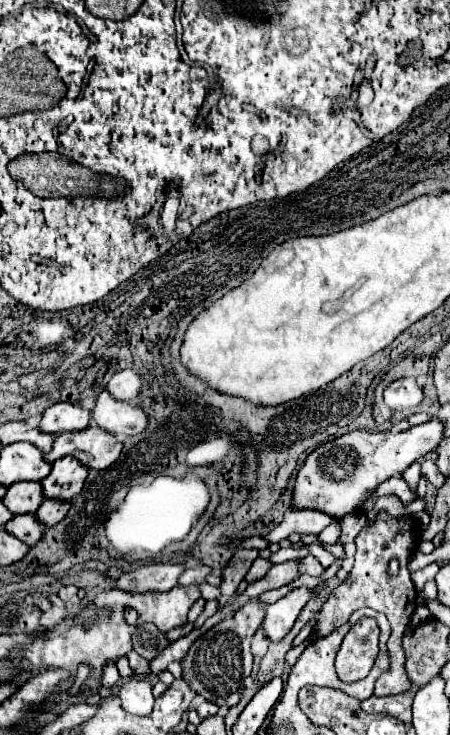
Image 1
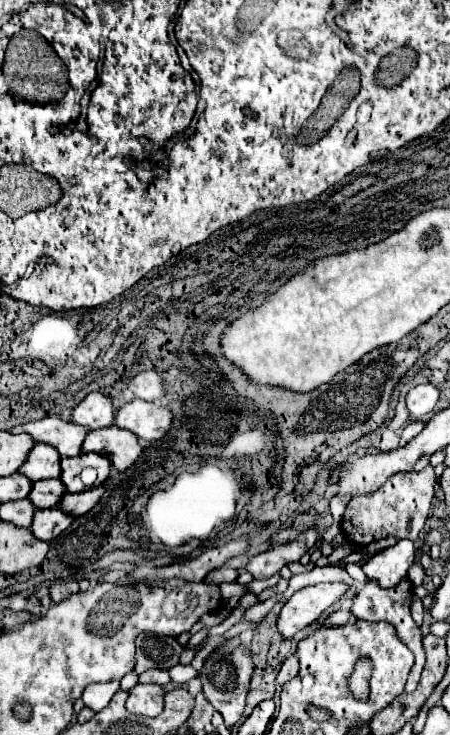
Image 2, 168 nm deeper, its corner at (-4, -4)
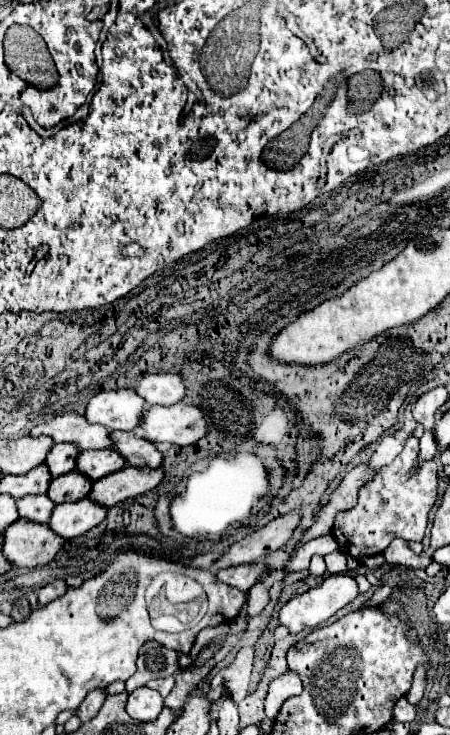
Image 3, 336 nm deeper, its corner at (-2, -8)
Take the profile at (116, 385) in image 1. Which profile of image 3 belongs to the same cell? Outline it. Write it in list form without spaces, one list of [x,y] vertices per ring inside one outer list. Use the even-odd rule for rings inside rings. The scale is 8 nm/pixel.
[[[174,373],[146,375],[136,387],[136,393],[148,405],[174,405],[184,397],[184,383],[182,377]]]

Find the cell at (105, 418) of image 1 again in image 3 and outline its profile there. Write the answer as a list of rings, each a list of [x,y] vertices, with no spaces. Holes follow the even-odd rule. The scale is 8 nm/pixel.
[[[176,403],[170,407],[150,407],[142,417],[138,425],[144,433],[144,439],[156,443],[156,445],[192,445],[198,439],[206,435],[206,419],[198,407],[186,405],[186,403]]]

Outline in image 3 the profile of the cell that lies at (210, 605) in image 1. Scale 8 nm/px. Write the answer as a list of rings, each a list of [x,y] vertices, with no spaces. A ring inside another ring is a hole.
[[[146,641],[140,647],[138,661],[136,661],[136,673],[126,681],[126,691],[132,693],[138,687],[144,687],[146,681],[176,675],[180,671],[178,665],[178,653],[174,649],[166,649],[164,645],[156,641]]]

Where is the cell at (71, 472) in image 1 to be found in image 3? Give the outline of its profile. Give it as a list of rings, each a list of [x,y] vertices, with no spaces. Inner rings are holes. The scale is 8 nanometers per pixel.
[[[112,449],[100,451],[82,451],[76,459],[76,471],[88,477],[90,481],[102,479],[124,467],[124,459],[116,455]]]

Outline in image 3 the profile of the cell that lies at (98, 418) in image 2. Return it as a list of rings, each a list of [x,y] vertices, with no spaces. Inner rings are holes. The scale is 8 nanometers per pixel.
[[[118,389],[96,393],[90,399],[84,417],[86,421],[100,423],[110,431],[132,431],[140,421],[140,413],[144,413],[144,401],[136,395],[136,391]]]

